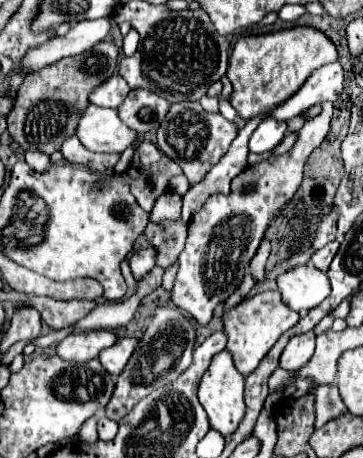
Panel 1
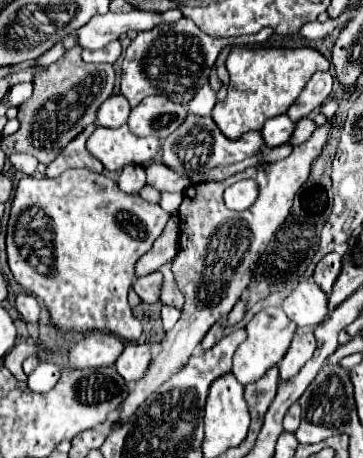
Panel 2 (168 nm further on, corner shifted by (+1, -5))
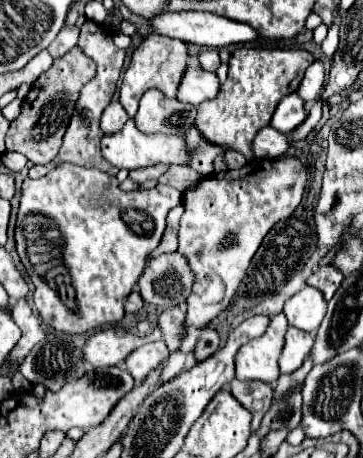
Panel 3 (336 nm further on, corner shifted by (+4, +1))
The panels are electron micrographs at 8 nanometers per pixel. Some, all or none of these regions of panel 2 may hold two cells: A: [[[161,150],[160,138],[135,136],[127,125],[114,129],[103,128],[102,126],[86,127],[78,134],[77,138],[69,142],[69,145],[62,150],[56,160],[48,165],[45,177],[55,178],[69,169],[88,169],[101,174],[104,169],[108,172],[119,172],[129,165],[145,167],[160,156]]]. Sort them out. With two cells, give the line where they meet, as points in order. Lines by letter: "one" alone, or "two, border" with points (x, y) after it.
A: two, border (92, 128), (85, 147), (104, 168)

